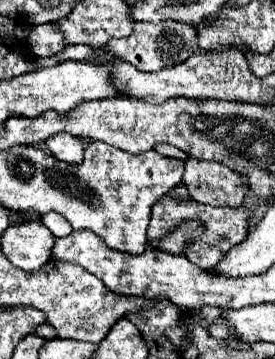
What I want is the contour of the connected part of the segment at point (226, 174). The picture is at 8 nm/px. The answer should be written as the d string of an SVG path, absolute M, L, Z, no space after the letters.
M185 158L183 186L195 202L211 206L241 206L247 196L247 178L221 162Z

